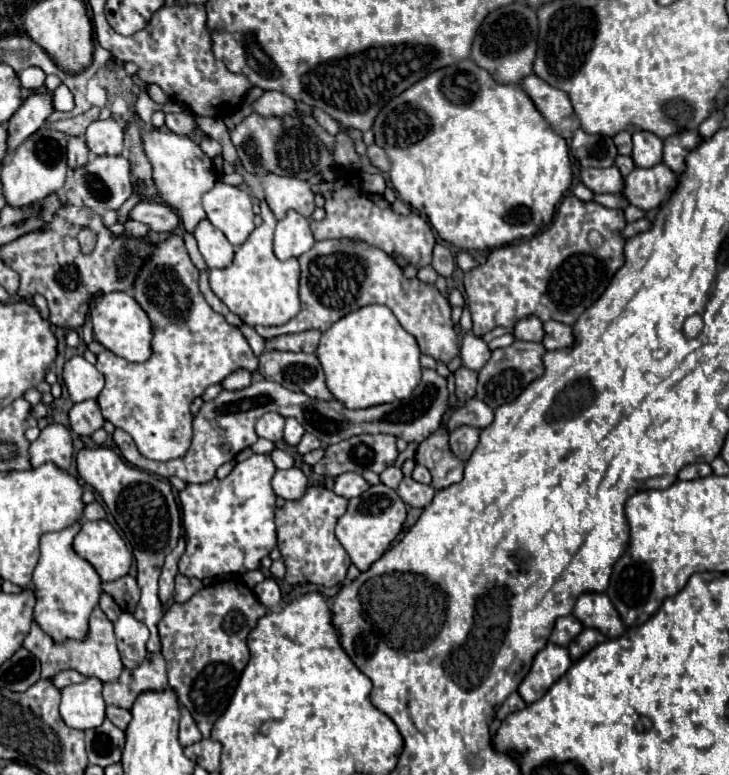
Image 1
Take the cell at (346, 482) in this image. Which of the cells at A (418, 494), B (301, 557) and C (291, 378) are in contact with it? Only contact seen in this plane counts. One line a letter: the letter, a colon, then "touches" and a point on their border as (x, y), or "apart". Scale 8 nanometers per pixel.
A: apart
B: touches (339, 495)
C: apart

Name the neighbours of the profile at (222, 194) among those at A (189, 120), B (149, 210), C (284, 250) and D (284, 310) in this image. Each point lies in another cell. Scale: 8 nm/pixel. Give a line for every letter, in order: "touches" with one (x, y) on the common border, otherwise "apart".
A: apart
B: apart
C: apart
D: touches (247, 238)

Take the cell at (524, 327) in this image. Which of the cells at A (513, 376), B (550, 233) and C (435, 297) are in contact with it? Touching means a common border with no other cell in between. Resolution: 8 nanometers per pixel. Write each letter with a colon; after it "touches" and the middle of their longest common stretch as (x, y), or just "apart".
A: touches (527, 340)
B: touches (528, 315)
C: apart

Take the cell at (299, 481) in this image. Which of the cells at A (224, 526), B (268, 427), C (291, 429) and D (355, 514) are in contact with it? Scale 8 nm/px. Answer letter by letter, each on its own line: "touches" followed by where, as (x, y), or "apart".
A: touches (271, 484)
B: apart
C: apart
D: apart

